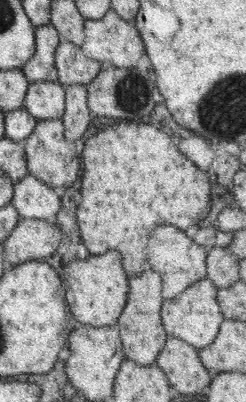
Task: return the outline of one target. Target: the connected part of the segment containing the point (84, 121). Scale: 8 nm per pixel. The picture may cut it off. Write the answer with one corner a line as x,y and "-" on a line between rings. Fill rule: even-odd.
73,84
64,86
64,136
73,144
84,136
90,126
90,109
88,108
86,85

